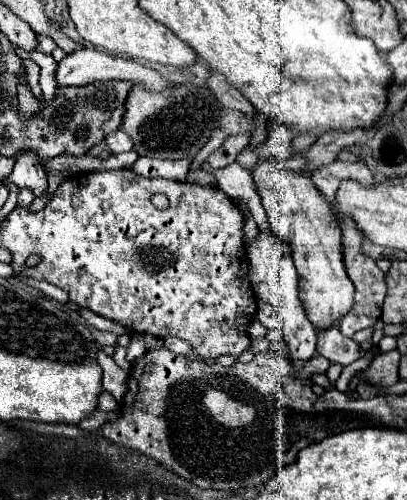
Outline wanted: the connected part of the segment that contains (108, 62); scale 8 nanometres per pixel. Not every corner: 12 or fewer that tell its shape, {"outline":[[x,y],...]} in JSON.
{"outline":[[97,49],[59,63],[59,87],[125,79],[151,91],[171,85],[151,67]]}

